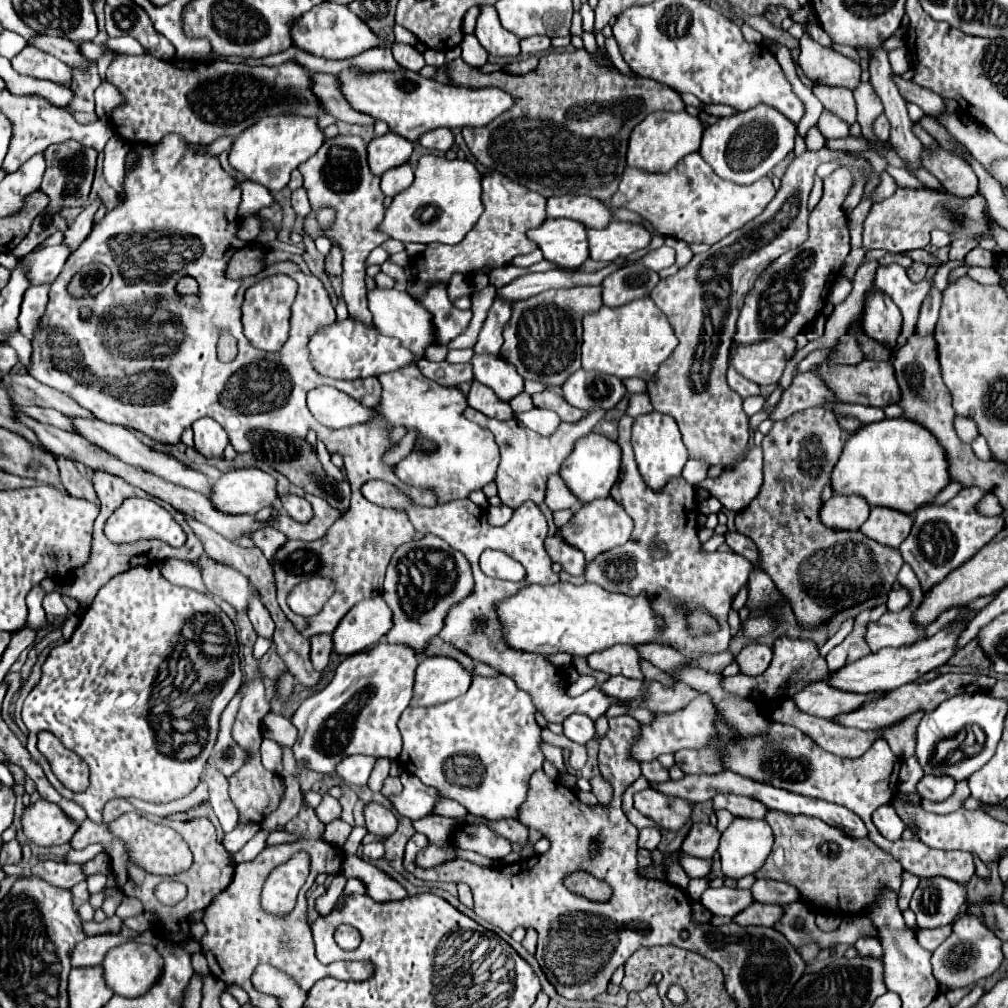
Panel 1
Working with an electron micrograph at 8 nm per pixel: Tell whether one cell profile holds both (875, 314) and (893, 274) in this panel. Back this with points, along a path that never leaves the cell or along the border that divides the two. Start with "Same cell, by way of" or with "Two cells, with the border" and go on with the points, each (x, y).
Two cells, with the border (868, 293), (882, 292), (886, 294), (901, 311), (903, 331), (898, 337), (897, 342)

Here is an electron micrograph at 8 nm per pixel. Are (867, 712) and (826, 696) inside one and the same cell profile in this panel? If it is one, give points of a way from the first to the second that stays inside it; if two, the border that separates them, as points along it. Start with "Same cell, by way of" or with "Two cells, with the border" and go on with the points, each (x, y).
Two cells, with the border (833, 719), (836, 715), (841, 715), (843, 712), (854, 711), (854, 709), (860, 707), (862, 703), (865, 703), (867, 700), (873, 698)

